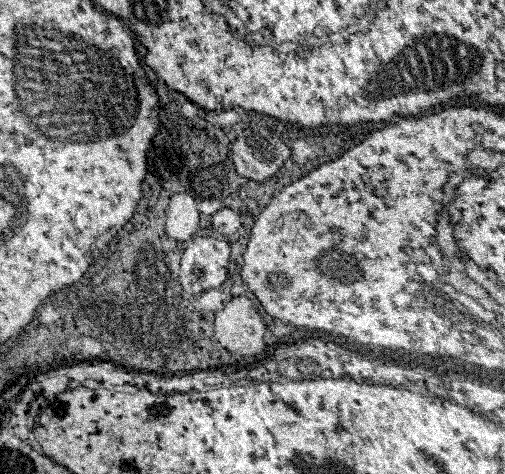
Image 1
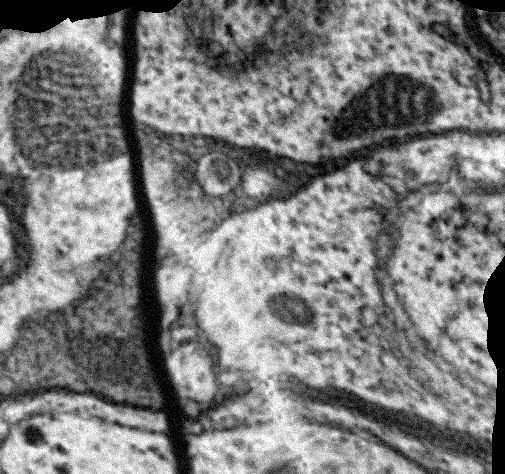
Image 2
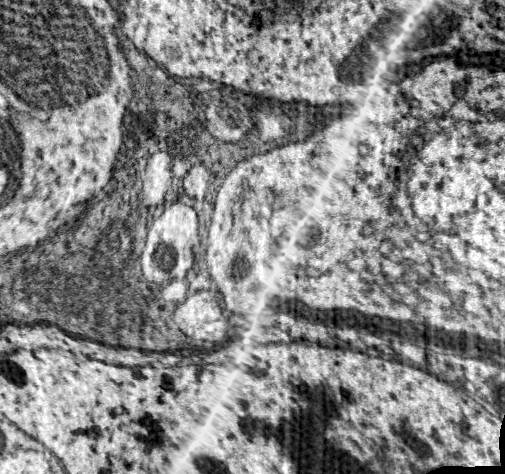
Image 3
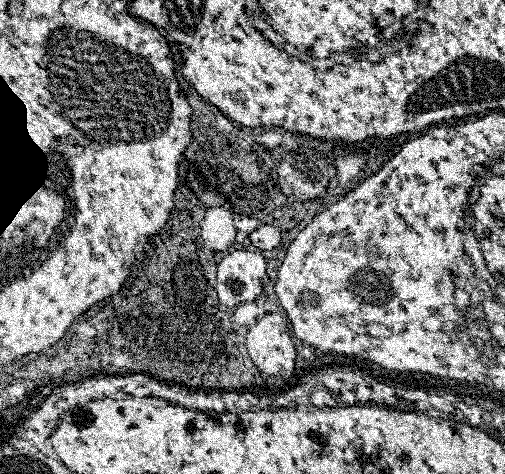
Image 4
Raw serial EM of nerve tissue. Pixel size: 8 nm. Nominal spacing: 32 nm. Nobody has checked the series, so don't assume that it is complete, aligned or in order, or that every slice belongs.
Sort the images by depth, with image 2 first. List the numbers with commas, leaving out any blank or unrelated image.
2, 3, 4, 1

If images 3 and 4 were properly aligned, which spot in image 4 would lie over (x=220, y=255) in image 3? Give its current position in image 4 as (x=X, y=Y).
(x=289, y=287)

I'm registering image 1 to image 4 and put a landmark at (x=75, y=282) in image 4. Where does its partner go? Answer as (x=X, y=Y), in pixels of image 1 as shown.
(x=35, y=265)

